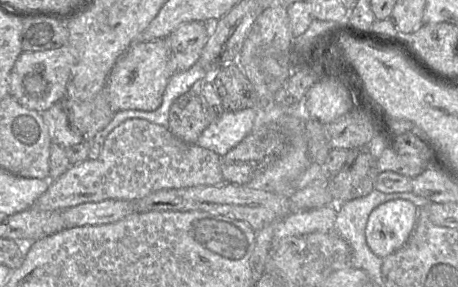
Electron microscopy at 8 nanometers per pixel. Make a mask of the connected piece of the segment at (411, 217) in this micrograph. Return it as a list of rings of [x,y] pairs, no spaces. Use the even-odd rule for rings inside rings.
[[[403,199],[377,206],[368,217],[365,231],[372,252],[385,258],[403,247],[415,229],[418,210],[414,203]]]

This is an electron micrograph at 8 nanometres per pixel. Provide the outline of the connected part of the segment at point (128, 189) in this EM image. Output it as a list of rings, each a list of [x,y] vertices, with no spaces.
[[[128,119],[107,136],[97,159],[87,159],[73,165],[60,178],[49,180],[47,191],[29,209],[63,211],[84,203],[104,200],[135,201],[162,189],[215,186],[222,183],[224,183],[224,179],[221,171],[221,157],[218,154],[196,144],[187,144],[177,139],[163,126],[143,119]]]

